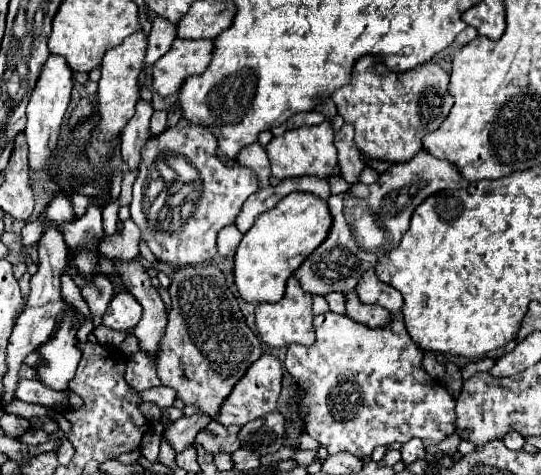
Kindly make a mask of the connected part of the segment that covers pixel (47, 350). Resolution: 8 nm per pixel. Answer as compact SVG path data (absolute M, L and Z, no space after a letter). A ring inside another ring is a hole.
M75 309L67 311L59 331L51 335L49 341L37 349L43 357L43 363L37 369L37 373L45 387L55 391L65 391L69 379L73 379L81 359L81 351L77 349L77 337L75 337L81 323L83 317L79 311ZM75 317L77 317L77 325L73 325Z

